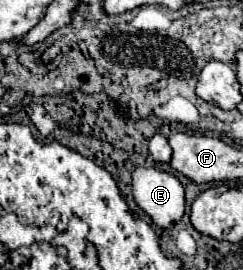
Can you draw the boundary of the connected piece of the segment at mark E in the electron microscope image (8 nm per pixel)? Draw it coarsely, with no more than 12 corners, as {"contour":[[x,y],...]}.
{"contour":[[156,167],[132,175],[136,205],[170,231],[184,215],[182,183]]}

